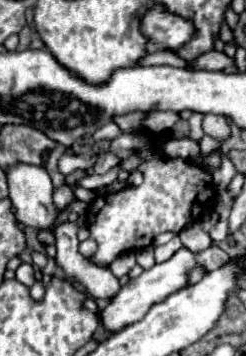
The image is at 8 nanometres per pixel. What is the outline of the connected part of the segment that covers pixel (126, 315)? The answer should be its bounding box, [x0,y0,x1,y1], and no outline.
[99,246,229,332]

